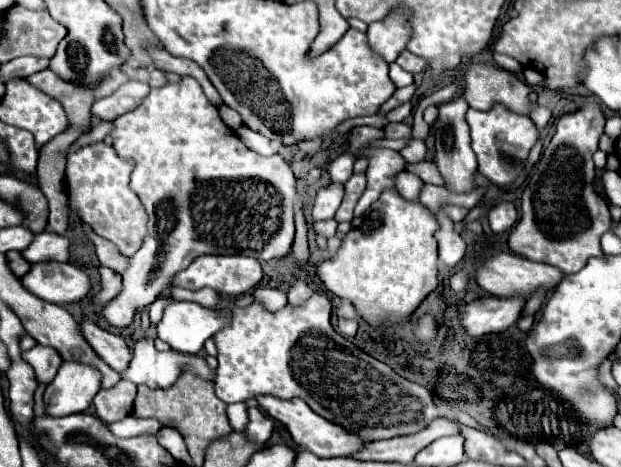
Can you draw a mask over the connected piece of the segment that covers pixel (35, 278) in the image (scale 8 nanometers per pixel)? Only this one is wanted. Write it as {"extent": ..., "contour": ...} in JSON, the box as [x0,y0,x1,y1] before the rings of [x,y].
{"extent":[21,262,91,306],"contour":[[[43,262],[31,266],[31,270],[21,278],[21,284],[37,298],[55,302],[59,306],[79,302],[91,288],[89,276],[81,268],[59,262]]]}

